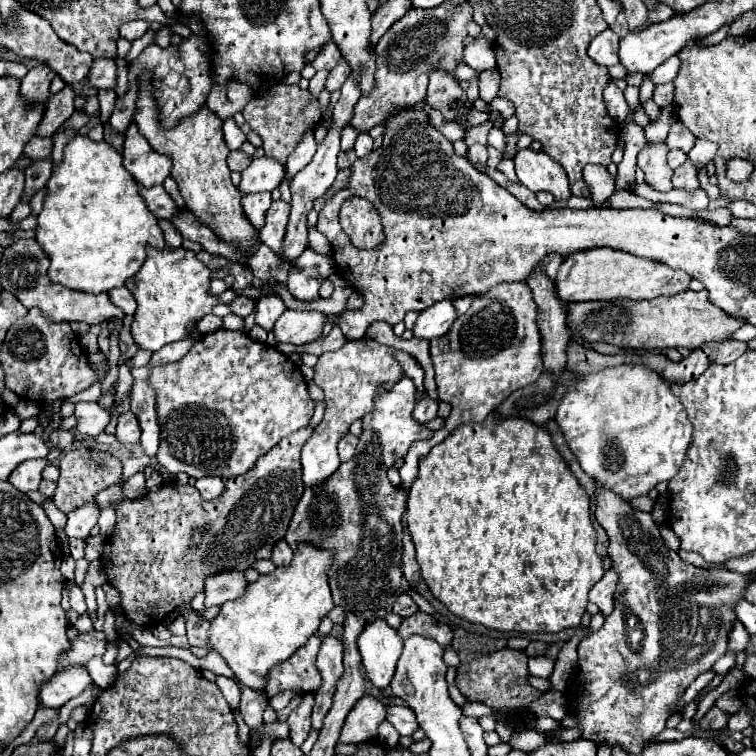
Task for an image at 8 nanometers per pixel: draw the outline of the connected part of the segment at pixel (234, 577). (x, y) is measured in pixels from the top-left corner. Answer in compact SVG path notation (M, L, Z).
M222 572L214 574L206 580L206 608L222 606L228 600L236 600L246 592L246 578L244 572Z

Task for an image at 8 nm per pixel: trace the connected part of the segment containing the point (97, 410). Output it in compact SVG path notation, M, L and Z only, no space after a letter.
M78 402L76 404L76 412L74 412L74 418L76 418L76 428L82 432L82 434L90 434L90 436L98 436L104 432L104 428L108 426L110 422L110 410L102 408L100 404L96 402Z

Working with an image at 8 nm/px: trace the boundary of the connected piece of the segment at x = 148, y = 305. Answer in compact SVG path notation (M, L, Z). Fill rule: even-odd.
M148 248L148 258L142 264L140 272L126 282L134 294L138 308L132 322L132 338L142 350L156 352L166 344L184 340L196 326L200 318L212 314L216 304L230 304L236 298L234 290L222 294L210 292L210 270L196 258L192 250L156 250Z

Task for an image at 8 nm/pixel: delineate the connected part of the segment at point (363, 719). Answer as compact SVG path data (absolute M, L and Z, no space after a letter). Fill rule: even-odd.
M362 696L348 714L340 742L368 742L378 736L378 726L386 720L386 706L374 696Z

